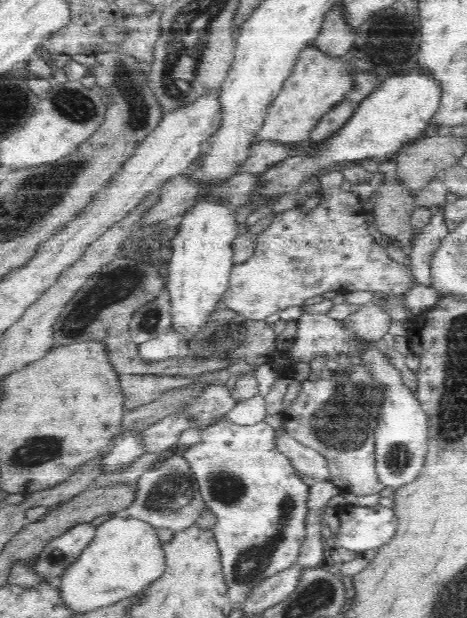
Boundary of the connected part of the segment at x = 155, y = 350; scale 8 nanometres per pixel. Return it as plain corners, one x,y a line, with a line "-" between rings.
170,326
164,334
139,345
139,357
146,364
150,364
150,362
158,362
167,358
182,357
186,348
187,345
184,345
181,340
181,334
175,332

